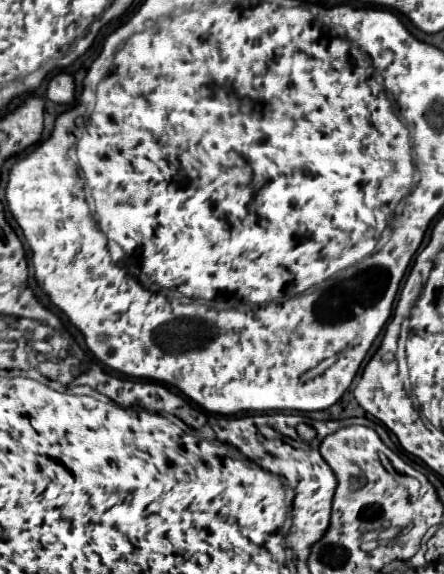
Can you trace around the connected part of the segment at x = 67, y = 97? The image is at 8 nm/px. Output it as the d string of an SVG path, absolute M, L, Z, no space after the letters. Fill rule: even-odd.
M57 73L47 85L47 99L53 103L71 103L75 99L75 83L69 73Z

